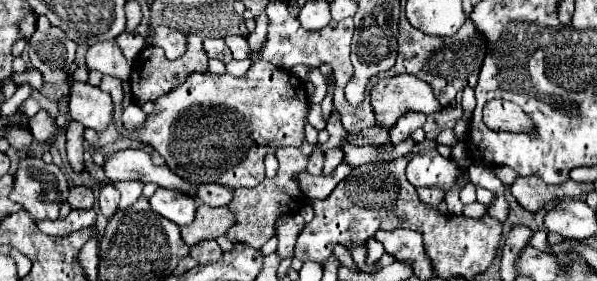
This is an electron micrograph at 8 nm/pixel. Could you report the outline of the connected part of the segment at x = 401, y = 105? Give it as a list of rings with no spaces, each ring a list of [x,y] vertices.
[[[413,75],[379,79],[371,89],[375,125],[389,129],[405,111],[435,113],[441,109],[429,85]]]

